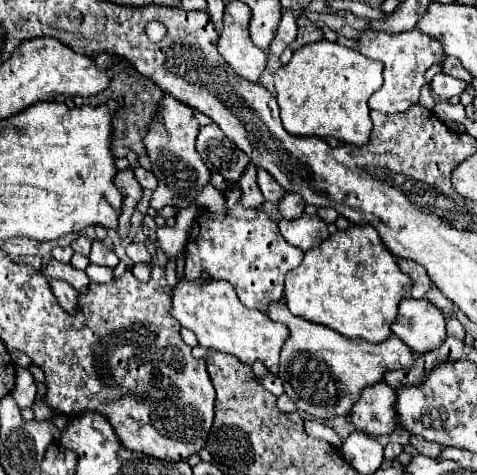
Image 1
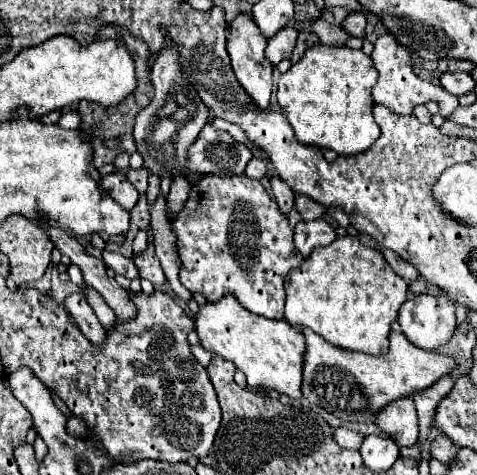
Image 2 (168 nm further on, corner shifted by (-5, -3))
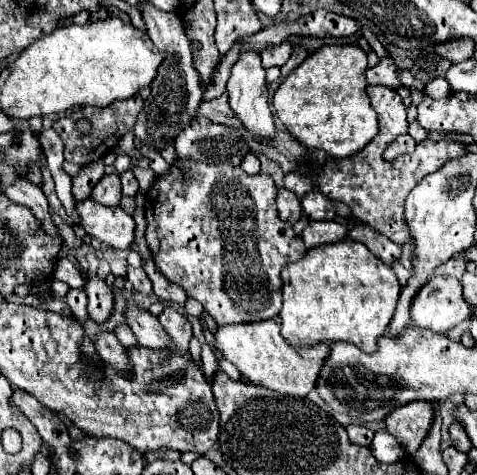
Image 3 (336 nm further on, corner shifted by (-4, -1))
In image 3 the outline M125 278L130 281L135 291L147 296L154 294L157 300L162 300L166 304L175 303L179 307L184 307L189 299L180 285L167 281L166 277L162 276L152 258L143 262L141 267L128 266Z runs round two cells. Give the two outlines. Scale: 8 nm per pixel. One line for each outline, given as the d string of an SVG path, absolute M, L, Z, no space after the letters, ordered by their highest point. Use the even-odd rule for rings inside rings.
M148 258L148 261L143 262L141 267L152 281L153 294L157 297L157 300L162 300L170 305L175 303L179 307L185 306L189 297L186 296L184 289L172 281L167 281L166 277L159 272L158 266L155 265L152 258Z
M128 266L125 278L130 281L135 291L147 296L153 294L152 281L142 267L133 268Z

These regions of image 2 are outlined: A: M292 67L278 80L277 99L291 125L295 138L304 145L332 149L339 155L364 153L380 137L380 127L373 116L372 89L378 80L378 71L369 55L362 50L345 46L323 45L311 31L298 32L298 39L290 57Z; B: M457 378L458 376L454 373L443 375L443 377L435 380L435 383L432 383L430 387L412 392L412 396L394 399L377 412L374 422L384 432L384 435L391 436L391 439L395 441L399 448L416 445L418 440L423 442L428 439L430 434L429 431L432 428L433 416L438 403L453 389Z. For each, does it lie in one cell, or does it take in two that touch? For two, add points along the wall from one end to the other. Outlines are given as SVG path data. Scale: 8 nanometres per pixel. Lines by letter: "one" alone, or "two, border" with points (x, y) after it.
A: two, border (319, 41), (317, 44), (310, 46), (292, 64)
B: two, border (412, 396), (417, 416), (418, 439)

